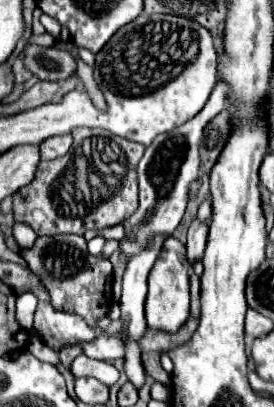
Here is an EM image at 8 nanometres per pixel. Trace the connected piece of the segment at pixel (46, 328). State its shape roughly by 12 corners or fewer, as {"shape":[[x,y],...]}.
{"shape":[[39,298],[35,330],[47,346],[59,350],[73,342],[90,342],[97,333],[85,320],[59,312]]}

